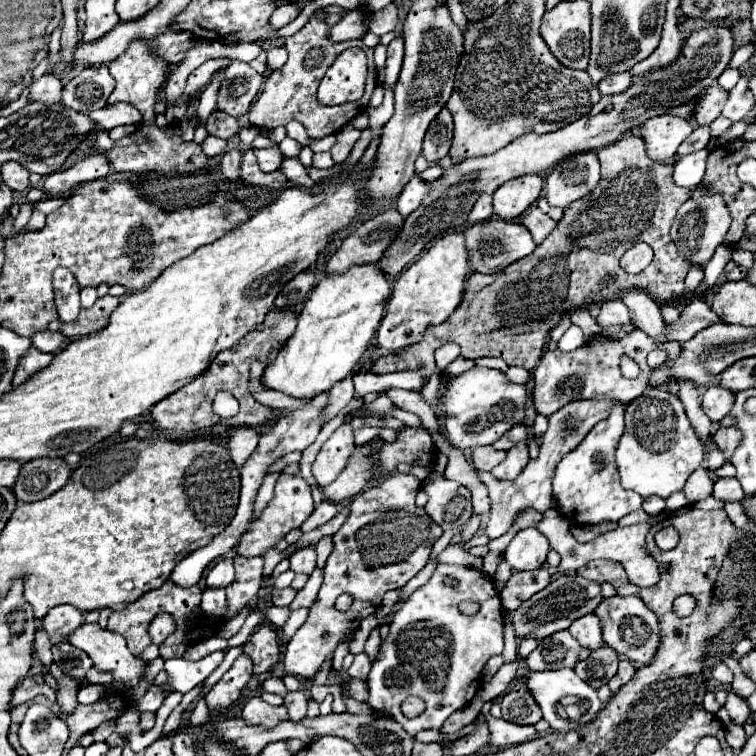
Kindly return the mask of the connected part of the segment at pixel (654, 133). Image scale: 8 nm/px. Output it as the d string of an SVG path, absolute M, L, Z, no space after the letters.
M664 114L646 120L640 128L640 134L646 142L646 154L654 162L668 162L678 146L694 130L692 124L678 116Z

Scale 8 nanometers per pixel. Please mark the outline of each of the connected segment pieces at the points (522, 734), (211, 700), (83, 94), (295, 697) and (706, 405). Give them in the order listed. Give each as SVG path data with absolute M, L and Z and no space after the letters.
M492 701L486 702L481 710L486 718L488 728L490 728L490 740L488 740L490 746L502 750L502 748L508 748L514 744L534 740L538 736L534 726L514 726L512 722L492 717L490 715L491 705Z
M242 654L238 658L238 662L244 662L244 664L234 664L222 676L222 680L204 696L210 710L216 710L216 712L224 710L224 708L232 706L240 698L242 688L246 686L246 682L252 676L252 660L246 654Z
M108 66L86 68L62 90L62 104L78 112L100 110L106 106L108 96L114 90L114 78Z
M288 692L284 696L284 706L288 708L290 720L298 722L306 716L306 708L308 708L308 698L304 692Z
M710 386L702 396L702 410L712 422L720 422L734 406L734 392L722 386Z

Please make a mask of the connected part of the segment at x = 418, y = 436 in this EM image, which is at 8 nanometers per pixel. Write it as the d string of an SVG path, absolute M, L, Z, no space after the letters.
M406 428L398 432L398 440L394 444L384 442L378 458L378 472L388 476L400 462L408 462L412 466L428 468L434 462L434 442L424 428Z

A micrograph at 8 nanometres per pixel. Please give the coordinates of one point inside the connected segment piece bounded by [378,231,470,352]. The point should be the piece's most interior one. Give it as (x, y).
(425, 294)

